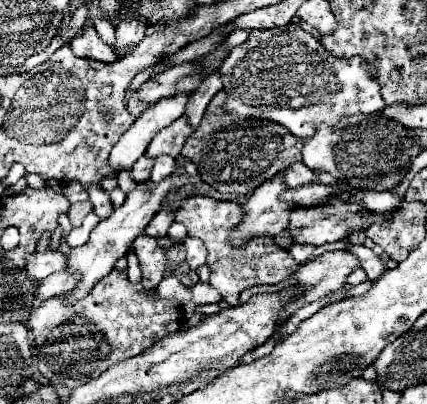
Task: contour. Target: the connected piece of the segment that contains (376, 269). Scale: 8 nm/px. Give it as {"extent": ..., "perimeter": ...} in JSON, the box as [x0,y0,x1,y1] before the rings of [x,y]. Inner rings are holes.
{"extent":[345,244,387,280],"perimeter":[[[351,244],[351,246],[349,246],[349,248],[345,248],[345,250],[357,256],[357,260],[361,262],[361,268],[365,270],[365,274],[367,274],[367,278],[369,278],[369,280],[377,280],[377,278],[387,270],[387,268],[385,268],[385,264],[379,260],[379,256],[377,256],[377,254],[373,254],[367,246]]]}

